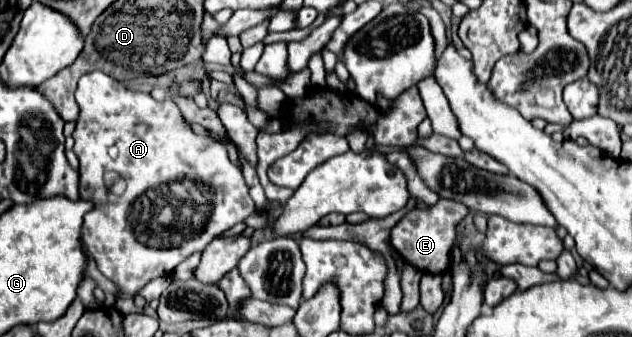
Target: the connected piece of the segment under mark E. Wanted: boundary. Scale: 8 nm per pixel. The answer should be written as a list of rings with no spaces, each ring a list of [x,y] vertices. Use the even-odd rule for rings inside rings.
[[[440,198],[434,206],[418,206],[416,210],[408,212],[392,230],[392,248],[404,258],[406,264],[414,266],[424,274],[444,274],[450,266],[450,252],[456,240],[456,226],[468,214],[468,208],[460,202],[450,202]]]

